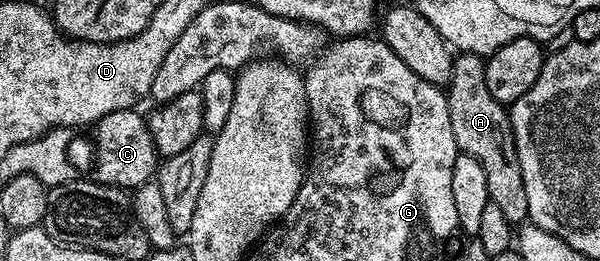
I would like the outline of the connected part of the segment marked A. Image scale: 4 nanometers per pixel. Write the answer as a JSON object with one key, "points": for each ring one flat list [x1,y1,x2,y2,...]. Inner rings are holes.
{"points":[[458,52,453,59,451,79,447,86,451,131,460,152,471,155,483,167,487,178,489,201,503,210,515,227,528,218,527,191,523,187,523,171,519,167,519,151,515,147,513,128,506,106,491,95,487,87,486,58,477,53]]}

